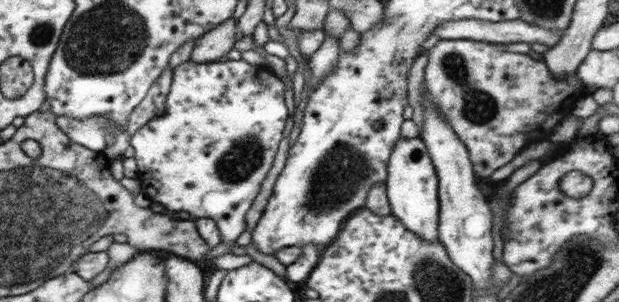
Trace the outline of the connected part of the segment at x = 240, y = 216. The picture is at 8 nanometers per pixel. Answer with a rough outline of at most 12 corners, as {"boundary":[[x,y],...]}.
{"boundary":[[242,59],[176,66],[142,192],[235,243],[289,118]]}

